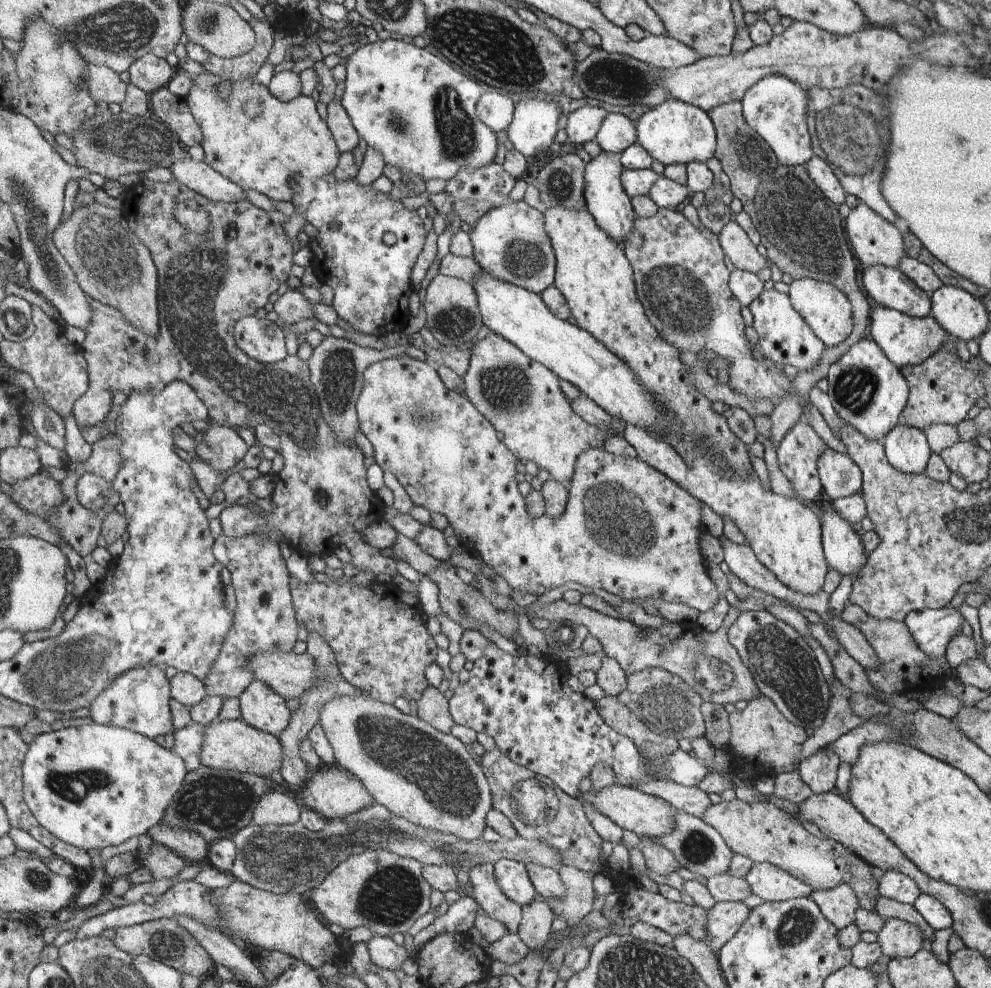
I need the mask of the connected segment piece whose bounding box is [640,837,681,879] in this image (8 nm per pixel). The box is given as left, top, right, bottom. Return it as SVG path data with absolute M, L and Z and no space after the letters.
M641 837L640 849L647 868L654 871L658 879L660 876L672 874L681 867L672 852L658 842L658 838Z

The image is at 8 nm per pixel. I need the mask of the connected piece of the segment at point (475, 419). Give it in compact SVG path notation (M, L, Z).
M407 355L400 357L390 357L377 363L371 364L364 373L363 387L356 401L357 417L359 428L364 436L372 443L375 452L377 465L383 472L392 472L398 479L398 482L409 494L414 505L423 506L429 513L438 512L447 516L449 525L455 529L455 534L461 544L473 551L474 555L481 558L485 563L493 566L496 572L506 579L506 582L514 590L528 592L528 594L544 594L551 590L550 586L558 584L572 584L578 582L582 586L590 588L602 588L614 596L620 596L624 600L635 602L651 603L653 599L664 600L664 602L681 602L688 604L700 613L706 612L718 602L718 590L716 585L706 574L706 568L702 566L704 560L700 556L700 547L698 546L698 534L700 534L700 502L695 496L692 496L686 489L676 484L671 477L666 476L662 471L649 465L639 457L623 458L607 452L600 447L589 448L579 456L575 464L575 472L572 475L569 489L569 497L564 512L555 519L548 514L537 518L532 516L527 508L527 496L520 492L520 478L516 478L523 467L520 459L508 449L508 444L500 440L500 431L476 408L475 404L465 395L465 392L454 392L448 389L443 383L439 373L426 364L426 361L413 359Z

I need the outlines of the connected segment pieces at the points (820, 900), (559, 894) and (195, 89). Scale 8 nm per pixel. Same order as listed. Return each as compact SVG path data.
M848 883L839 884L833 889L815 890L810 898L837 929L843 929L854 923L856 909L861 906Z
M526 863L525 867L536 889L536 895L548 901L562 899L565 896L567 890L559 871L534 863Z
M206 70L192 75L192 78L188 94L189 109L203 134L201 146L205 154L204 162L234 184L239 184L244 190L250 188L252 191L258 191L272 201L286 202L291 201L294 196L294 176L321 179L335 171L339 164L340 152L336 148L335 138L332 138L333 134L330 134L331 129L326 126L327 122L318 116L316 102L312 98L300 94L294 100L284 102L272 96L267 85L246 79L238 82L228 81L232 85L232 94L228 100L224 100L220 98L218 86L227 79Z

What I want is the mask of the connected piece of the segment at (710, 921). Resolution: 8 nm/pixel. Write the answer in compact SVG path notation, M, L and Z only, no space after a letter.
M717 901L714 906L708 910L707 916L707 936L706 944L718 954L732 938L740 927L750 918L751 909L744 901Z

